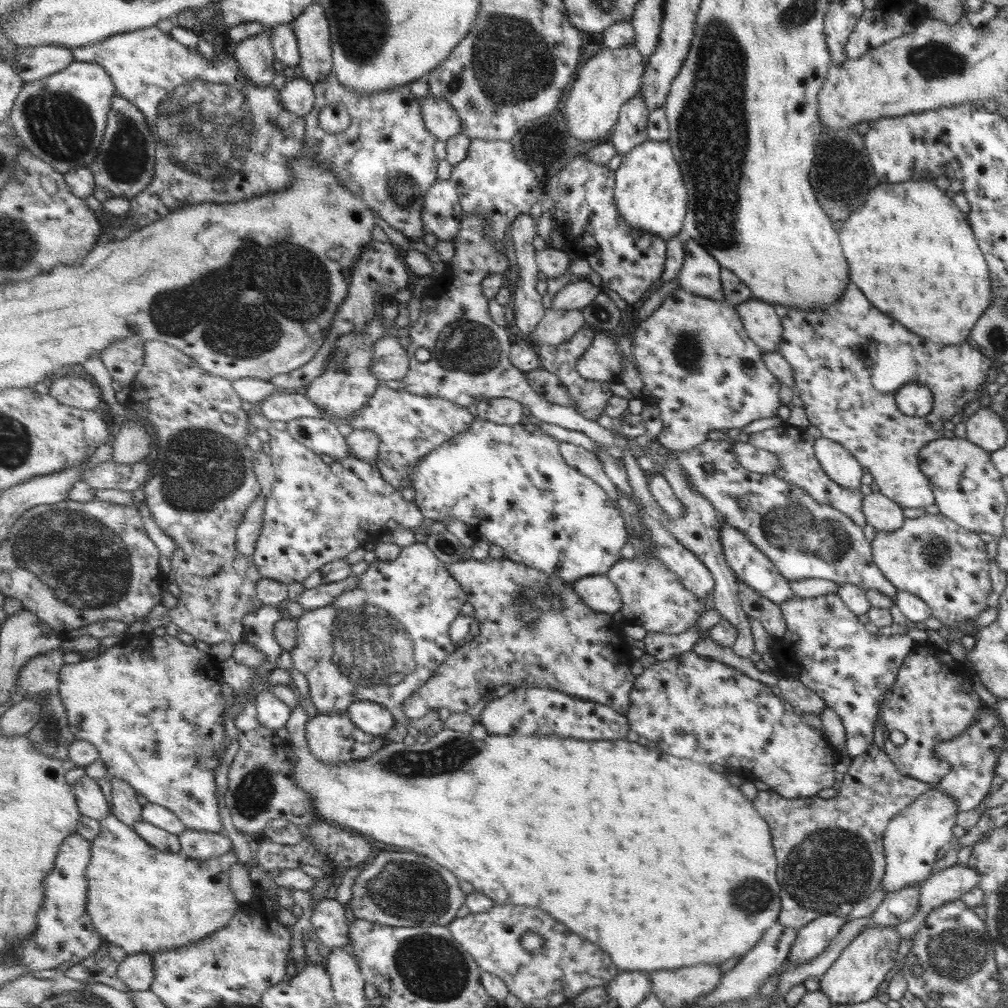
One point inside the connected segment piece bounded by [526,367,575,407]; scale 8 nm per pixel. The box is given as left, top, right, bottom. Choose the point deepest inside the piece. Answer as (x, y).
(549, 385)

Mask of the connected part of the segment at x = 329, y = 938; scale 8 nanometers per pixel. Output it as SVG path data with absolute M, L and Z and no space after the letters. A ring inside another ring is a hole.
M325 897L319 900L311 916L311 926L312 937L330 949L349 947L350 923L345 904Z

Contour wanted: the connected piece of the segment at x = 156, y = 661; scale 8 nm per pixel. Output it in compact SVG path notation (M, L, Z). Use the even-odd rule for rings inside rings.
M169 635L160 638L151 638L151 640L153 640L151 652L143 644L133 644L133 646L127 646L127 648L116 644L103 653L101 652L95 659L64 665L64 668L60 672L60 695L68 711L69 728L76 739L87 740L87 742L91 742L91 744L94 744L99 749L100 760L107 766L110 776L117 776L117 778L129 782L135 788L136 794L142 795L148 802L165 806L165 808L175 812L189 830L224 833L223 820L219 816L221 808L219 808L219 798L217 798L217 780L215 780L213 774L221 766L223 754L227 752L231 740L229 740L229 734L225 730L225 720L223 720L223 714L227 706L225 706L225 698L221 694L221 683L224 678L219 674L218 661L209 653L205 654L197 646L181 642L177 637Z

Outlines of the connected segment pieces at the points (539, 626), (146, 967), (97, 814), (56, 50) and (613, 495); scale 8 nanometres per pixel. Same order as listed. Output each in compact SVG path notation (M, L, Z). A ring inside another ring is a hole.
M487 557L485 560L472 558L463 560L458 558L455 559L454 562L451 562L451 564L447 563L447 570L452 577L461 584L465 593L468 594L468 602L474 607L474 616L478 621L480 634L479 637L474 638L472 642L467 642L457 656L441 663L440 668L437 669L437 672L433 673L433 677L429 679L429 682L417 689L417 692L413 693L413 696L409 697L409 700L405 700L405 714L412 719L413 723L423 725L424 718L429 710L438 712L439 708L447 708L451 712L467 712L467 710L471 710L485 694L497 690L502 684L512 684L514 689L517 687L541 687L560 690L561 692L565 692L565 694L613 707L613 709L620 711L621 714L629 714L629 710L632 708L632 690L636 685L636 676L633 676L633 672L631 672L631 665L635 659L629 655L632 647L629 646L625 640L622 624L613 619L613 614L597 612L597 610L589 608L588 603L585 603L585 600L574 590L573 583L562 582L559 578L545 574L543 570L537 570L537 568L531 566L524 566L506 557L502 559L491 559Z
M137 953L128 957L119 966L118 975L131 990L151 990L156 980L156 967L149 953Z
M84 775L74 784L78 806L84 816L102 821L112 812L95 778Z
M58 45L29 46L22 49L17 57L17 68L25 83L35 82L51 74L62 72L77 59L73 58L72 50Z
M568 442L561 443L561 454L567 459L569 465L577 467L584 475L589 475L589 478L604 486L614 504L617 505L617 509L621 510L619 504L619 498L623 495L621 489L613 484L613 480L607 475L603 463L596 454L587 448Z

